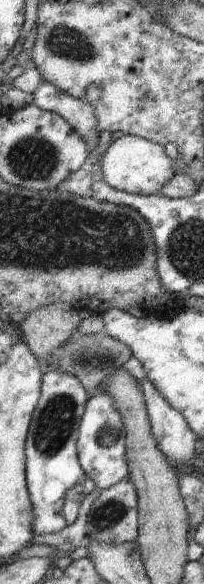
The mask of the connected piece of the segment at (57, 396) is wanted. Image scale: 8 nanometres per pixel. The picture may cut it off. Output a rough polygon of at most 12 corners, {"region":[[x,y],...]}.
{"region":[[42,375],[25,443],[35,535],[68,526],[86,478],[76,442],[81,381]]}

